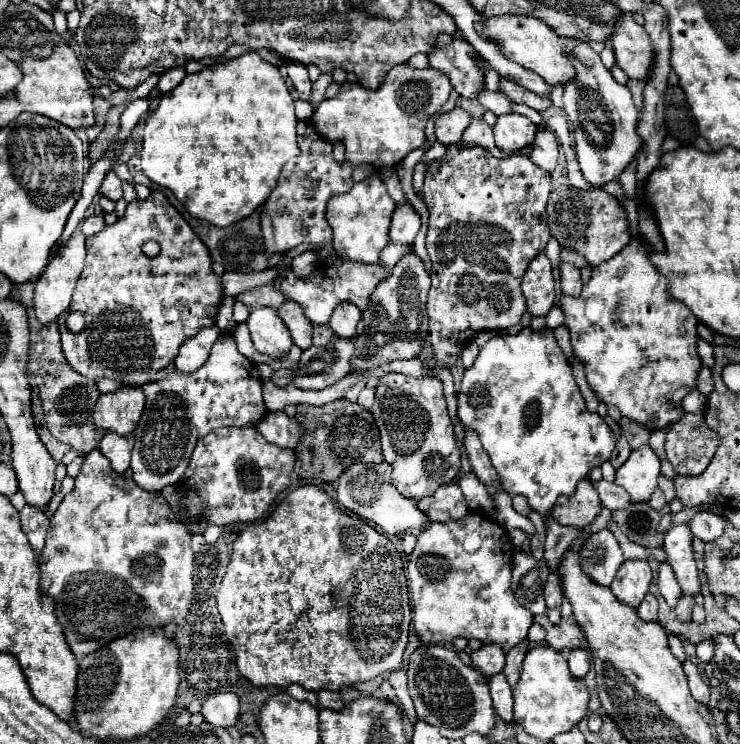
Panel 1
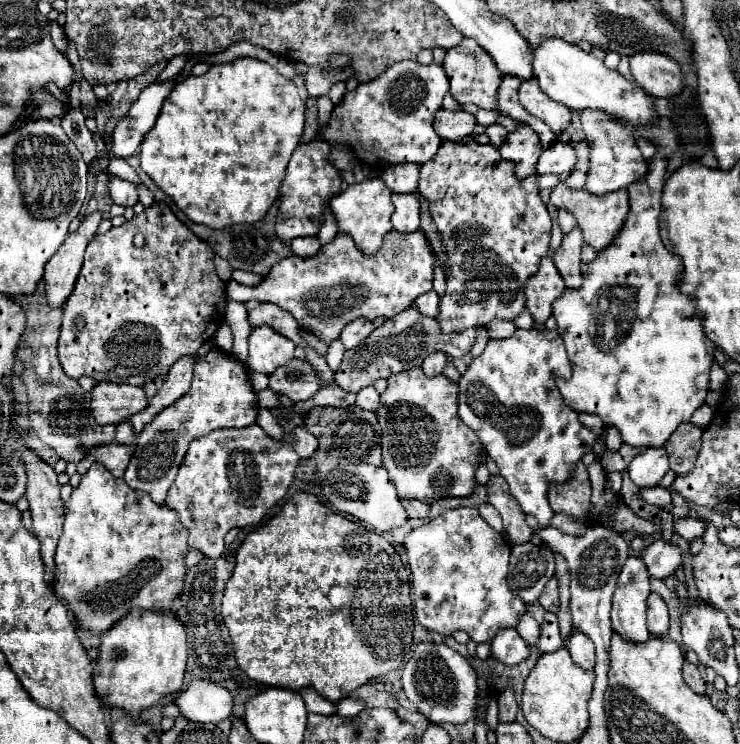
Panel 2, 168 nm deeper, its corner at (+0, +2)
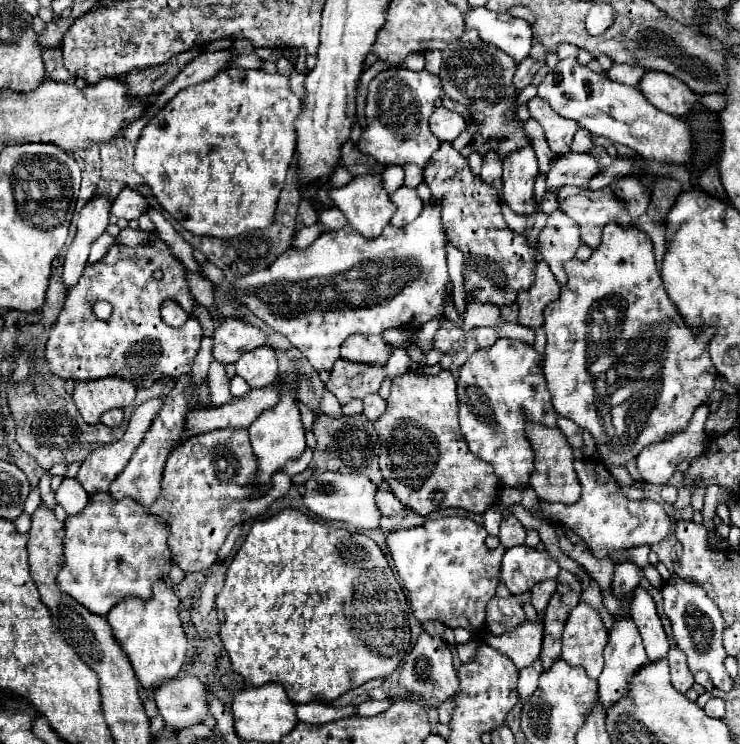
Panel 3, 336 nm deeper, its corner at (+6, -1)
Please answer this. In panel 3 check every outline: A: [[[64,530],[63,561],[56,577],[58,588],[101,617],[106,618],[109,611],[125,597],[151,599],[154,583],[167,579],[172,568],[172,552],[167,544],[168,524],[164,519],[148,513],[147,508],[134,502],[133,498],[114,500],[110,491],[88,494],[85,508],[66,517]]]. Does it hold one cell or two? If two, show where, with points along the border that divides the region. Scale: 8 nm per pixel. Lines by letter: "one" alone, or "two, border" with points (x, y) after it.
A: one

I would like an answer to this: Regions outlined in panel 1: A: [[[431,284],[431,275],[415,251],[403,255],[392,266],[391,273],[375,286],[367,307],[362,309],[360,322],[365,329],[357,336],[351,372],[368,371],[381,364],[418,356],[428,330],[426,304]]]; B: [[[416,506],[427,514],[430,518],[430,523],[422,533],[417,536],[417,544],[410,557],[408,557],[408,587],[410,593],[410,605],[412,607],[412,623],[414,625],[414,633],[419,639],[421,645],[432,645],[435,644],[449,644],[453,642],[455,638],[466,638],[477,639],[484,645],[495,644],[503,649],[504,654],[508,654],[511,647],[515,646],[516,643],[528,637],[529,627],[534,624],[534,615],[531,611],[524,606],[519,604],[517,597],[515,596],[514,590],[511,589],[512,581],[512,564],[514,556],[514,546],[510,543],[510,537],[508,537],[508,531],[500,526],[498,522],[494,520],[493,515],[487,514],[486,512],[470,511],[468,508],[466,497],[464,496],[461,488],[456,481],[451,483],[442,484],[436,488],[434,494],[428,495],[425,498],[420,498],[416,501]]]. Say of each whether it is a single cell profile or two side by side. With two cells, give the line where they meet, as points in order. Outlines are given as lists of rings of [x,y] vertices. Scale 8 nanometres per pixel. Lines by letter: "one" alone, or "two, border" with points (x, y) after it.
A: one
B: two, border (469, 510), (458, 519), (430, 521)

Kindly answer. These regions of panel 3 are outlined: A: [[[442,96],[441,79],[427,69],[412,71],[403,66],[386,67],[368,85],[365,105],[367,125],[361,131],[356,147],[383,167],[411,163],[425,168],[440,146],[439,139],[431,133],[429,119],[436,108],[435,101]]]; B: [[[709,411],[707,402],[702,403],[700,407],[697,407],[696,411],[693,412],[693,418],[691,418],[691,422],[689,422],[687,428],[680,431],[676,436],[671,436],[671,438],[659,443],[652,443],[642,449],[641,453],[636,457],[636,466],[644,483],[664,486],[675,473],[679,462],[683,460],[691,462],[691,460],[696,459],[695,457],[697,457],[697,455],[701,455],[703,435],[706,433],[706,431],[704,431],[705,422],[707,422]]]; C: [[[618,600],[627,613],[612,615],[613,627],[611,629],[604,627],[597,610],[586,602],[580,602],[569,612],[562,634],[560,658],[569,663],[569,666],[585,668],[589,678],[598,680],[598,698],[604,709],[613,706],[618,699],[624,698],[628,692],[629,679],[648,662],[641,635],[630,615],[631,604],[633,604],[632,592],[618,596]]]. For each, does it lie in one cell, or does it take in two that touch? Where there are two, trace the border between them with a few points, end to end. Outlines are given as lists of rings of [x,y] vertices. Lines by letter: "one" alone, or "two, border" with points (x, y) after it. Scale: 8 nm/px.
A: one
B: one
C: two, border (608, 630), (603, 647), (602, 668), (597, 677), (598, 679)

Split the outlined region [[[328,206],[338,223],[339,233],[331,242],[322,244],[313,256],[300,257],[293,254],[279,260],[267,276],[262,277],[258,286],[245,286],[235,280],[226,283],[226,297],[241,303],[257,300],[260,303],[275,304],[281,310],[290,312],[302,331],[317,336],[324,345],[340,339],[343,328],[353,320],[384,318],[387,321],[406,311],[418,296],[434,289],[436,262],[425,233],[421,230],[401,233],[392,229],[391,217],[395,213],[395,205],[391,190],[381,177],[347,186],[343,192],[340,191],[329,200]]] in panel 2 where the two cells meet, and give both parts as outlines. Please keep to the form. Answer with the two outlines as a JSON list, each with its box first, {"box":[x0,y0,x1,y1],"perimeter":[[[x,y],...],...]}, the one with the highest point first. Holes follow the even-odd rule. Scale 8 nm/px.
[{"box":[328,177,395,254],"perimeter":[[[381,177],[347,186],[343,192],[340,191],[329,200],[328,206],[335,216],[339,231],[350,233],[355,245],[366,254],[376,252],[376,249],[381,247],[384,236],[391,232],[391,217],[395,213],[395,205],[392,202],[391,190],[387,188]]]},{"box":[226,229,435,345],"perimeter":[[[391,229],[391,232],[384,236],[381,247],[372,254],[364,253],[358,245],[355,245],[350,233],[339,231],[331,242],[322,244],[321,248],[311,257],[293,254],[279,260],[267,276],[262,277],[262,282],[258,286],[245,286],[235,280],[229,280],[226,283],[226,297],[241,303],[257,300],[260,303],[275,304],[281,310],[290,312],[302,331],[317,336],[324,342],[324,345],[329,345],[334,340],[340,339],[343,328],[353,320],[363,318],[372,321],[376,318],[384,318],[387,321],[393,319],[394,316],[410,308],[418,296],[433,290],[435,262],[430,242],[421,230],[401,233]]]}]

